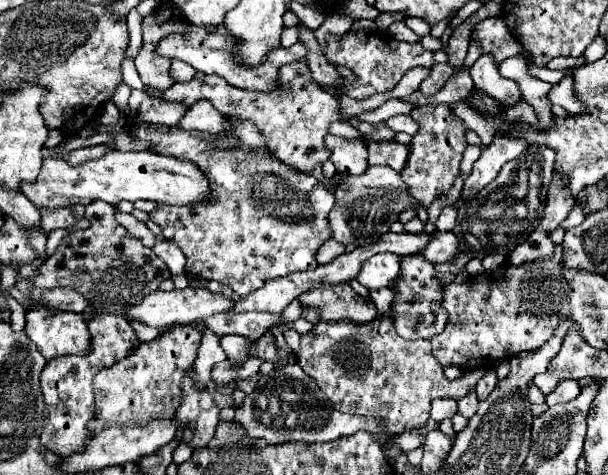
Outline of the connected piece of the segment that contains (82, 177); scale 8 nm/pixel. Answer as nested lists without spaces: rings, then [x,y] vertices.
[[[109,151],[99,159],[85,161],[81,165],[71,165],[63,157],[43,159],[37,183],[21,183],[21,191],[37,207],[57,207],[69,203],[85,201],[105,201],[117,205],[119,201],[149,199],[167,205],[187,205],[193,201],[203,201],[209,195],[209,183],[205,175],[193,163],[157,155],[151,151]]]

